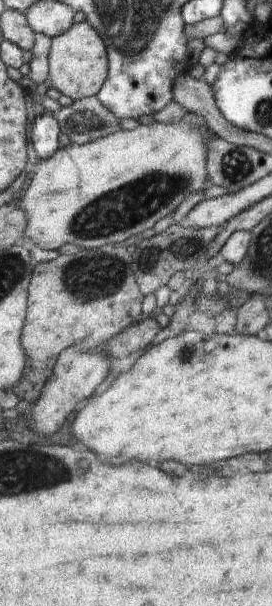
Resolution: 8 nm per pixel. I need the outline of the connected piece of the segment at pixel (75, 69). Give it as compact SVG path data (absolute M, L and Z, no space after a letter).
M86 20L73 23L67 31L54 36L48 44L48 79L53 88L74 101L95 96L102 90L107 75L107 51L100 36Z

